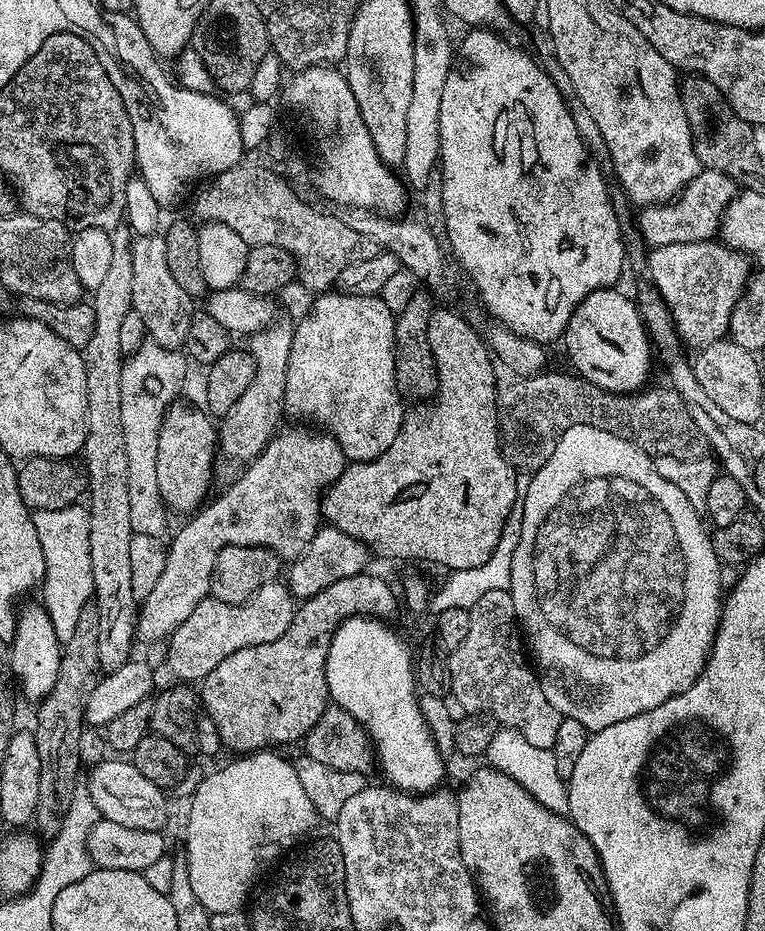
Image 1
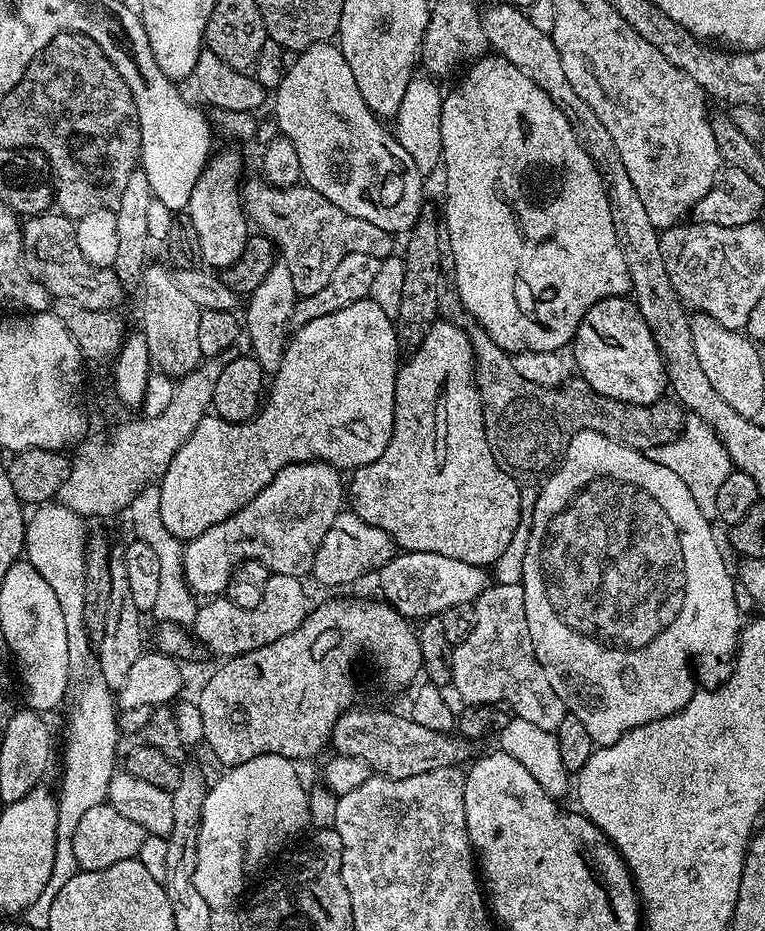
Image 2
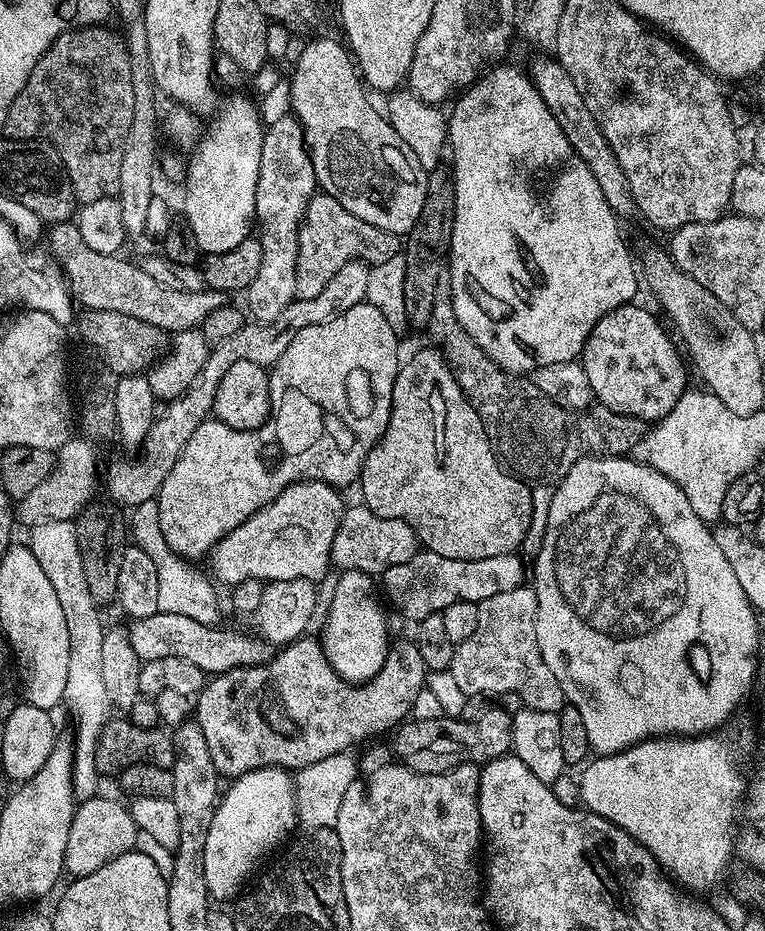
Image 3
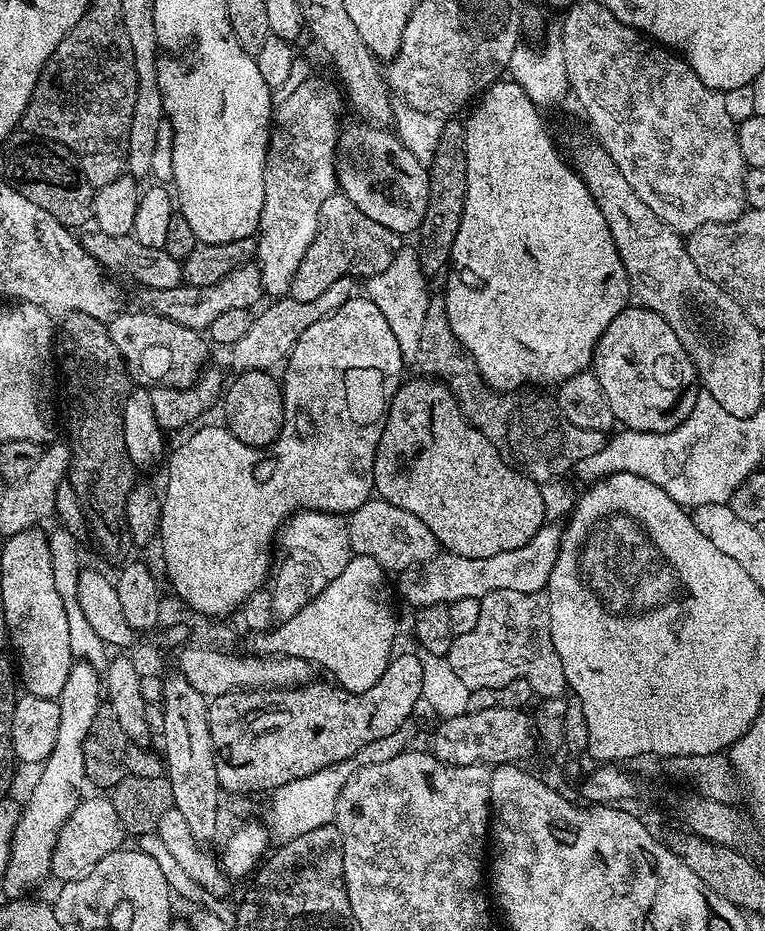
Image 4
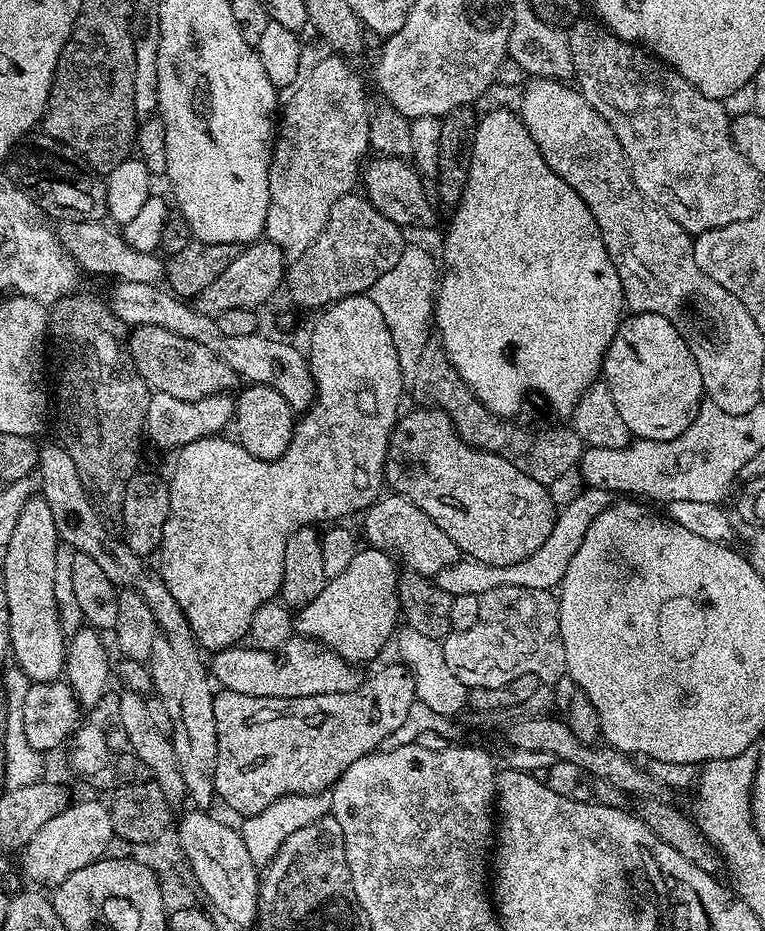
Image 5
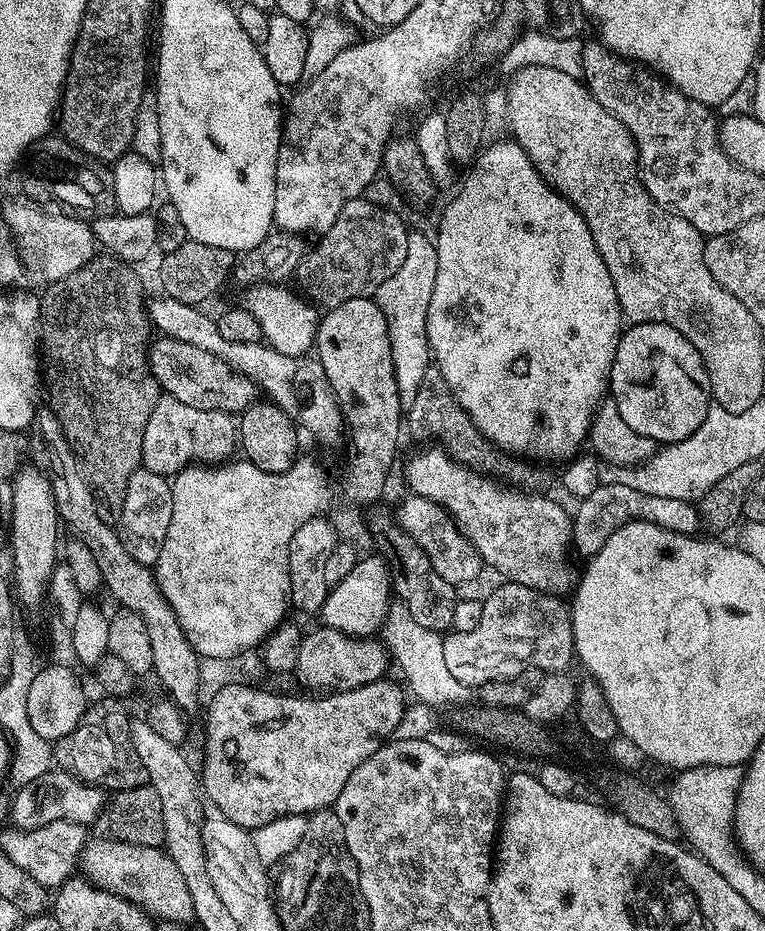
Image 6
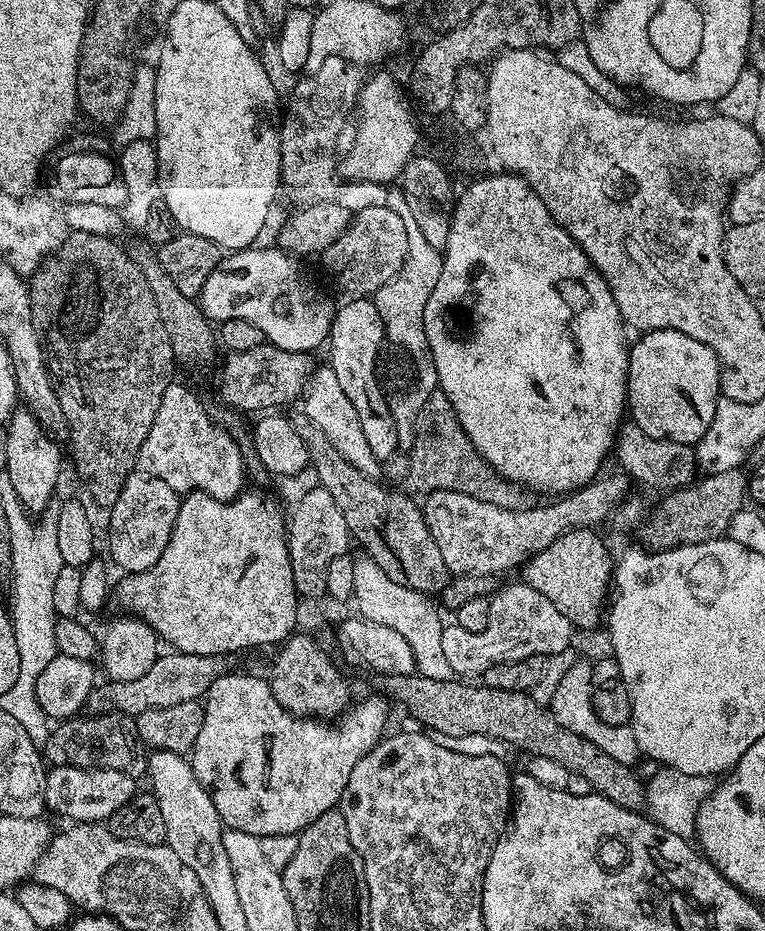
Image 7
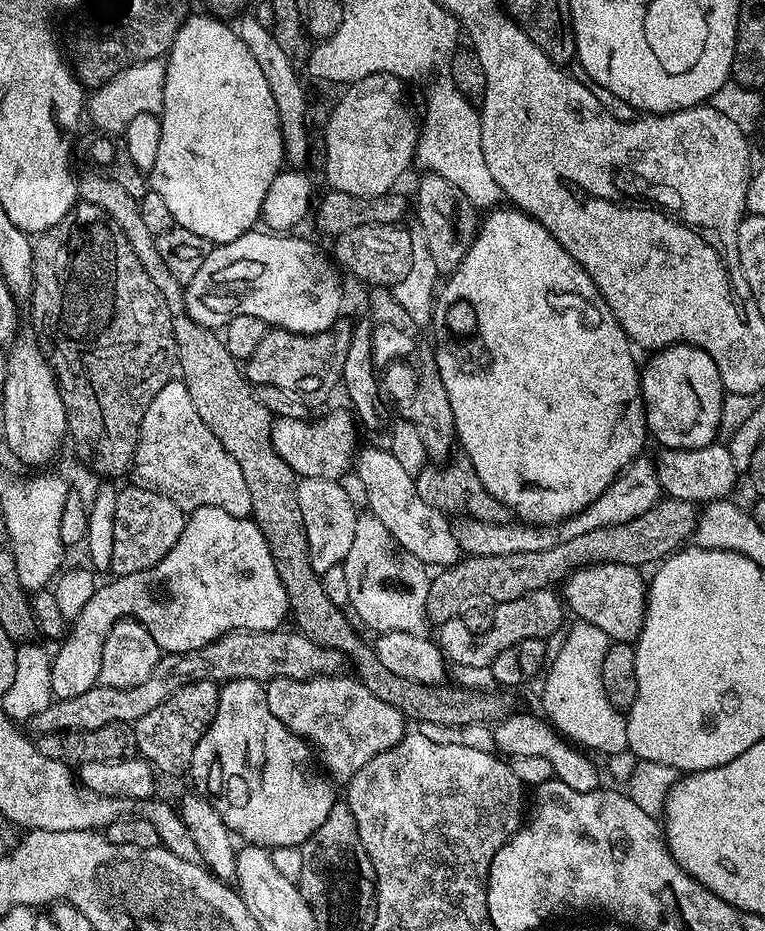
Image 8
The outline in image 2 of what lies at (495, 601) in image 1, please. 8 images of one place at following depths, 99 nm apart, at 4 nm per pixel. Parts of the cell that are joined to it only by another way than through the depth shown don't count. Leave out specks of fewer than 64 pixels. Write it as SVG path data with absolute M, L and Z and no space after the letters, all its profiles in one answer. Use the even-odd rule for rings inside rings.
M489 583L488 589L474 601L474 607L476 609L474 630L470 630L470 638L466 638L466 642L457 644L452 649L452 685L458 690L458 694L462 694L465 705L509 704L513 708L511 711L526 718L526 722L534 722L534 726L542 726L542 730L555 732L558 726L562 726L566 709L562 698L554 694L554 686L550 686L546 670L534 654L530 626L526 626L526 598L523 584Z

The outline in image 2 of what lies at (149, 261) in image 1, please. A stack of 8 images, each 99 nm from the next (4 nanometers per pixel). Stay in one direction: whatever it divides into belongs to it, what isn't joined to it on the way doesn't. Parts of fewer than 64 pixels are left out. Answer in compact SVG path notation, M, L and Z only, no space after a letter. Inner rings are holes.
M149 263L142 273L148 293L144 296L144 313L140 320L144 323L142 331L149 346L151 367L157 373L179 378L190 374L202 363L198 350L198 318L202 309L190 302L190 297L175 285L171 275L167 271L164 273L165 265L161 264Z

